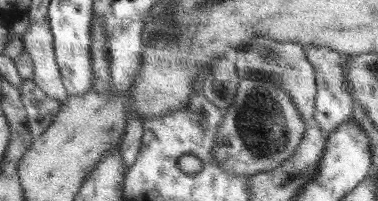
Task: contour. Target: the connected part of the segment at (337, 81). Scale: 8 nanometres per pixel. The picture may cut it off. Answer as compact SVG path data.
M311 43L311 46L302 47L306 59L315 69L316 76L316 98L315 115L311 120L313 126L319 126L325 133L332 134L339 125L351 118L355 107L354 99L350 94L349 80L347 80L347 65L352 55L341 55L333 52L329 47Z

